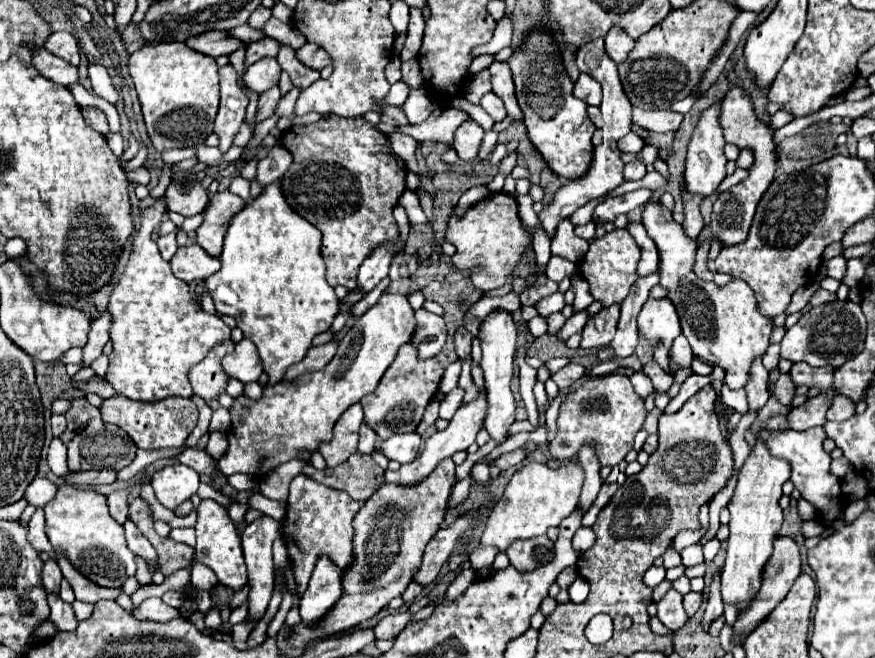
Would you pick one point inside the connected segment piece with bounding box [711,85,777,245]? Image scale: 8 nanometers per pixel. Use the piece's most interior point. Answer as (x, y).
(732, 214)

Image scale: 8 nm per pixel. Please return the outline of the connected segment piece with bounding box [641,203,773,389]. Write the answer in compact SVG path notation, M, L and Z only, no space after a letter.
M649 203L641 217L649 237L659 249L661 285L669 289L669 299L677 307L683 333L689 339L693 355L711 365L719 365L725 371L725 381L731 389L745 387L749 383L753 361L767 353L773 319L759 313L755 293L745 281L733 278L726 287L722 287L721 299L721 291L715 283L701 281L693 273L697 245L683 233L683 227L673 221L669 209L661 203Z

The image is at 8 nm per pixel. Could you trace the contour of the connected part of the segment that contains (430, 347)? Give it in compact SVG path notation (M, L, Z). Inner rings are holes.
M419 309L415 311L415 319L417 319L417 333L413 335L411 343L417 345L421 359L435 357L447 339L447 327L443 317Z

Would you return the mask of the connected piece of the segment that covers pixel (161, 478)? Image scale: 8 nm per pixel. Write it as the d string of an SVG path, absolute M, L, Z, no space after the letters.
M177 463L157 471L151 479L151 485L155 489L157 501L167 509L175 509L177 505L181 505L183 501L197 493L199 475L187 465Z

